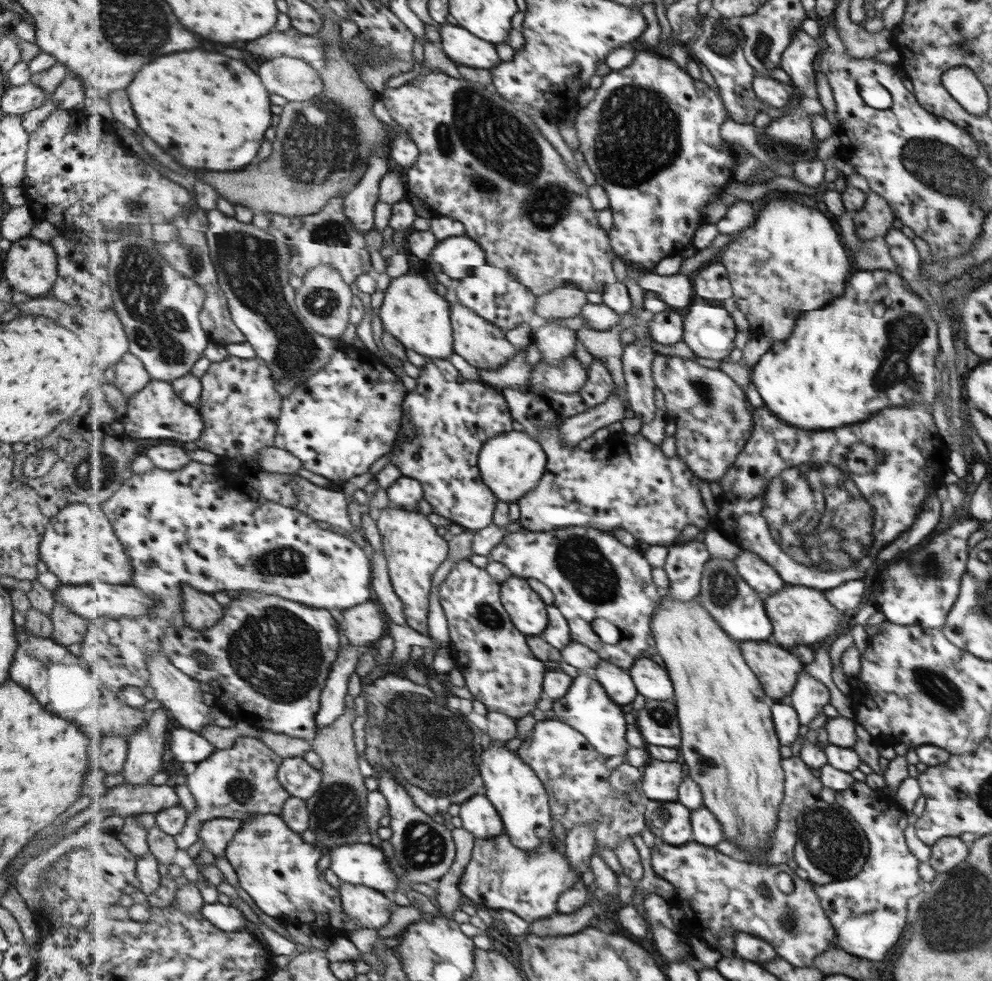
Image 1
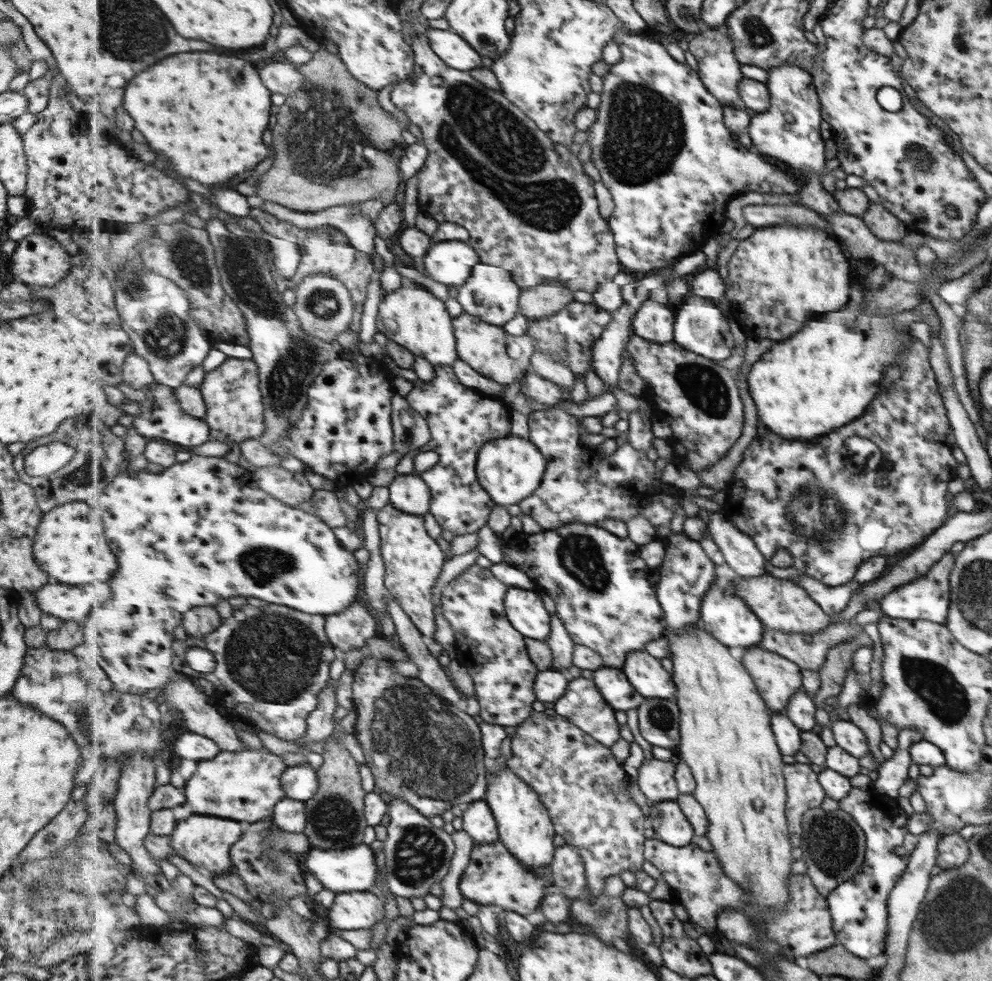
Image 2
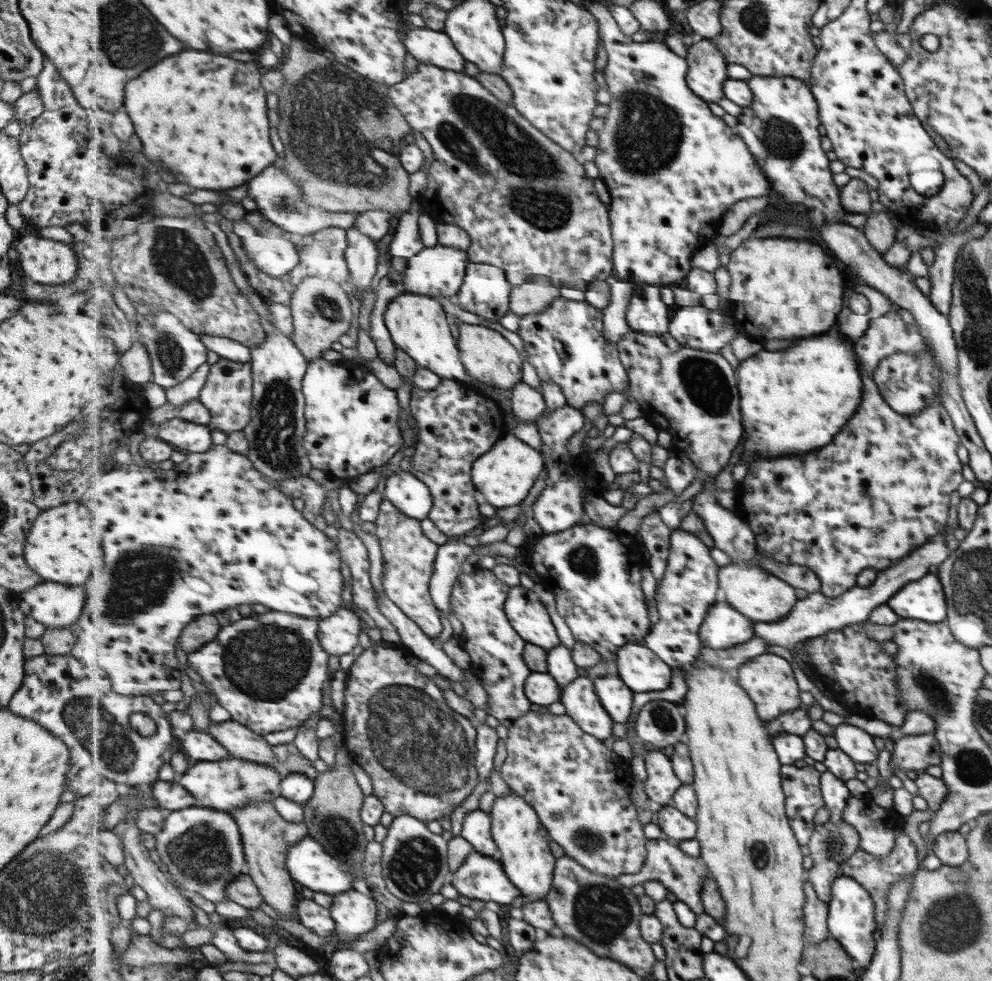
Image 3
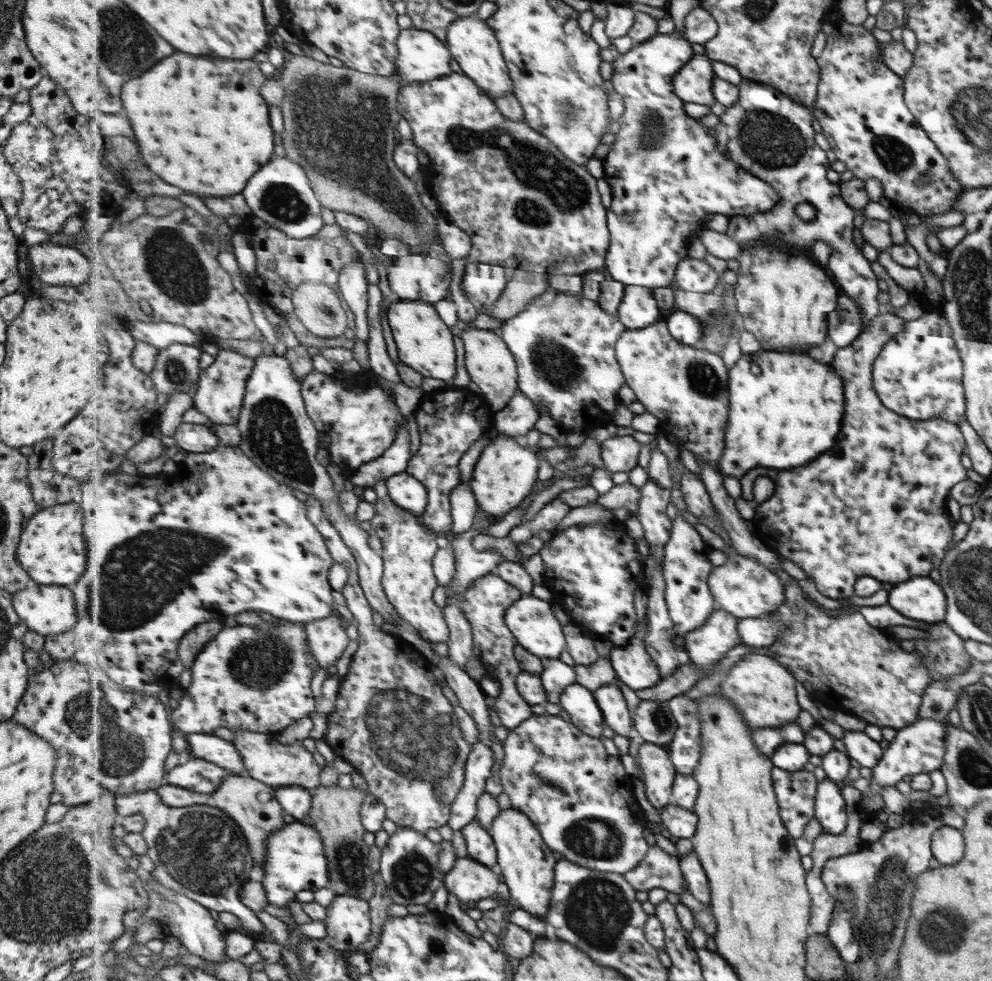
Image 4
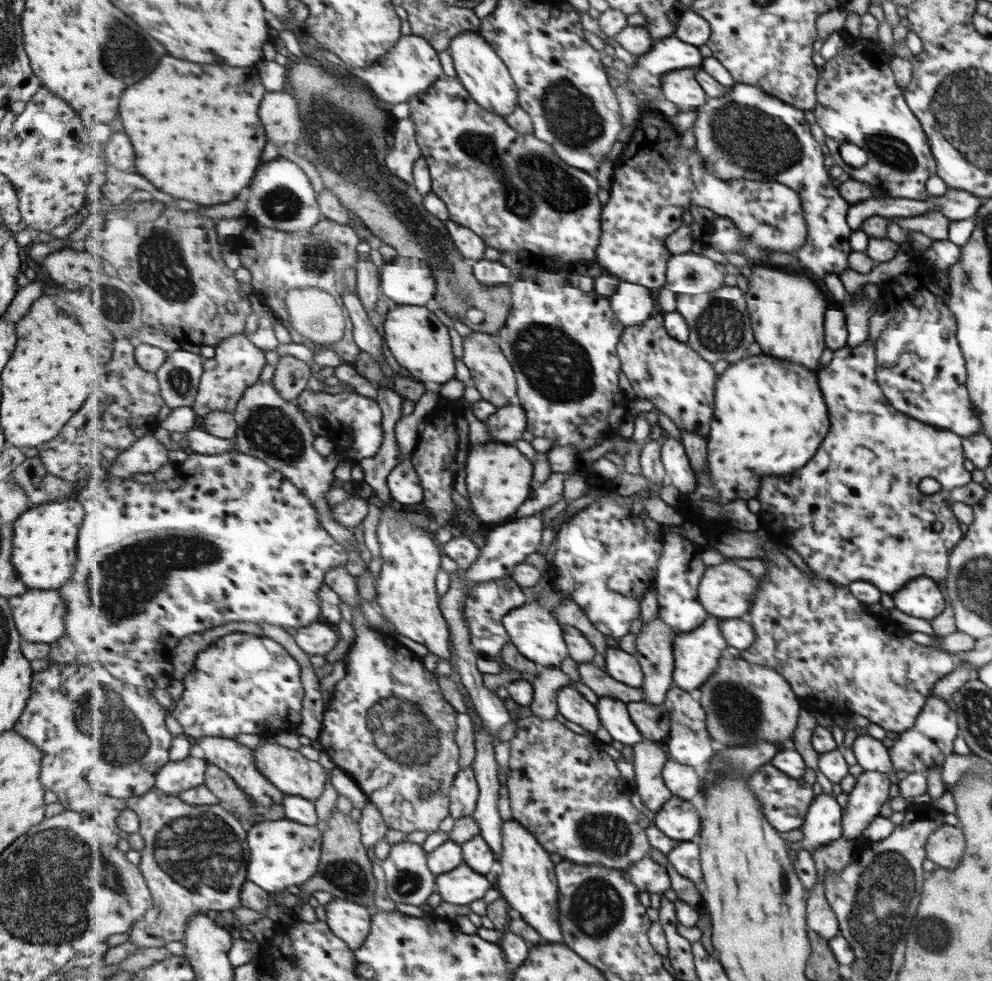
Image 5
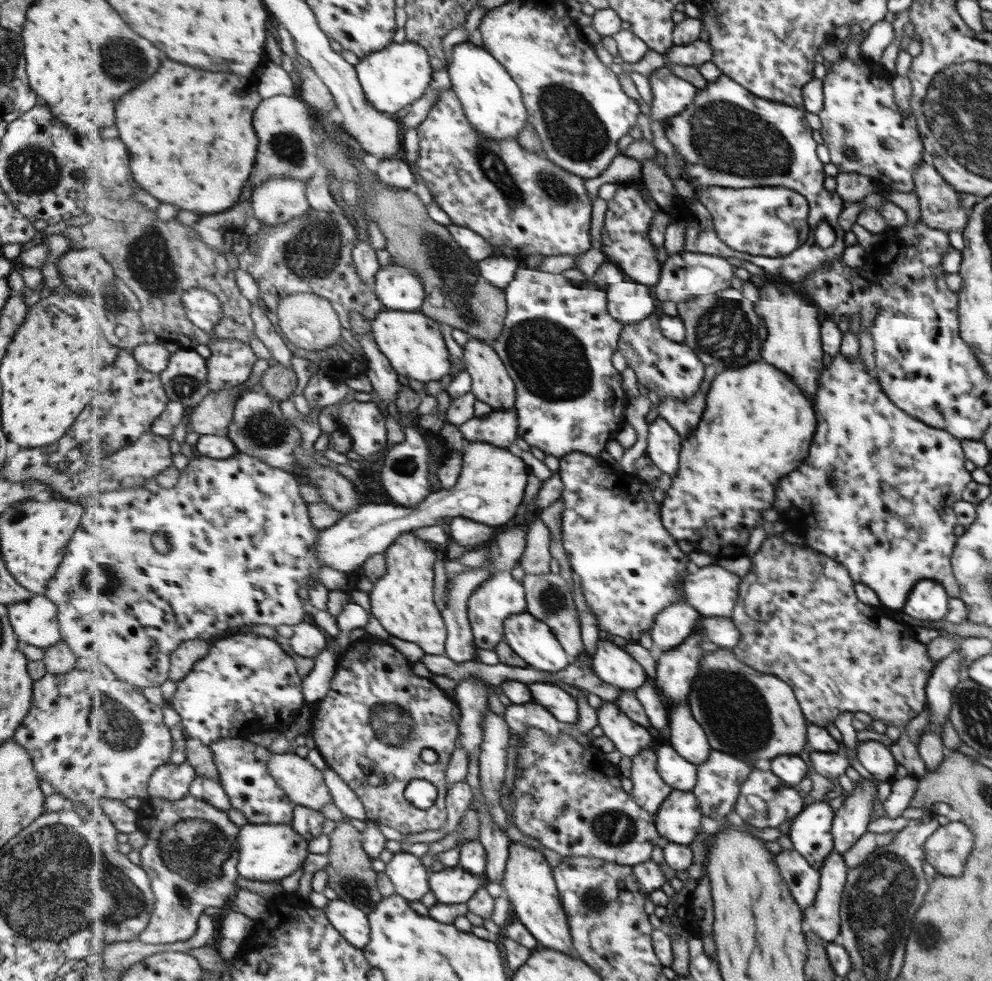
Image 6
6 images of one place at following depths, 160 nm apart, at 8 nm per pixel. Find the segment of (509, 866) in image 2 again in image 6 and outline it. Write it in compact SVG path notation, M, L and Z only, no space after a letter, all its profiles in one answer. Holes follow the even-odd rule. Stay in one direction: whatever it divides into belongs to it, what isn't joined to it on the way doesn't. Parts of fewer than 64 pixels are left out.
M463 867L444 868L430 876L431 891L443 904L469 903L483 886L477 875Z

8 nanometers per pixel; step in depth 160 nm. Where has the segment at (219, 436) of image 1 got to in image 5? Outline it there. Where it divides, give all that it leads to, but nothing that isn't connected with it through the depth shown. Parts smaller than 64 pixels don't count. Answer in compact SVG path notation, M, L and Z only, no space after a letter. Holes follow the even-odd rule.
M244 333L226 338L215 347L215 358L205 360L206 370L203 373L200 389L193 406L200 419L215 410L234 412L239 401L246 394L247 388L259 381L259 376L267 364L265 351L255 346L254 341Z

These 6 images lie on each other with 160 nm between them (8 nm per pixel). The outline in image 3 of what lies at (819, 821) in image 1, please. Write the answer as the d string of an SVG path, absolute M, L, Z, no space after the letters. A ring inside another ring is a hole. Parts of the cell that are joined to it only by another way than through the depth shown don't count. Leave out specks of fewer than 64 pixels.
M841 820L838 823L825 821L823 824L814 824L812 833L806 842L809 849L809 857L812 860L812 866L807 870L810 873L807 876L818 895L818 899L828 903L830 899L830 886L833 880L840 874L840 866L846 860L849 860L854 852L860 848L860 838L853 826Z

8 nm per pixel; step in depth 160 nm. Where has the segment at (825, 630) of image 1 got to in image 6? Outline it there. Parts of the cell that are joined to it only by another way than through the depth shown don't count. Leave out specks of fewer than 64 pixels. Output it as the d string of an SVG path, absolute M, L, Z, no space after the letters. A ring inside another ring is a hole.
M718 564L693 568L684 582L688 601L703 617L731 617L742 578Z

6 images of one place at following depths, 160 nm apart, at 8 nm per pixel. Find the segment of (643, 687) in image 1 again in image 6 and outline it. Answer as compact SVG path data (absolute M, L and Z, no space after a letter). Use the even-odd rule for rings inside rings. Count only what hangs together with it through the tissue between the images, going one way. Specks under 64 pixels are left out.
M599 638L592 660L597 676L623 691L637 691L649 680L643 666L623 647L608 639Z

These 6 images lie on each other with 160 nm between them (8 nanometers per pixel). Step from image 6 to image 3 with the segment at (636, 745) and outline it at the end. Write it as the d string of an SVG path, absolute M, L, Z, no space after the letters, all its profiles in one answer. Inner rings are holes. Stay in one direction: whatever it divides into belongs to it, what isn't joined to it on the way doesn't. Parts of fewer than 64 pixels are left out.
M613 674L598 677L594 680L603 707L615 722L627 723L633 708L633 691L621 677Z

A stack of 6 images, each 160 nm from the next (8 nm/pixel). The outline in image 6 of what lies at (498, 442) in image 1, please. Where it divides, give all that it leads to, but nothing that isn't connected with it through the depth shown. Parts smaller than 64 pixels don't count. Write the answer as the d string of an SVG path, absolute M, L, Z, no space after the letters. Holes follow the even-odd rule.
M469 442L466 448L463 472L455 488L441 488L432 492L416 507L365 503L331 528L323 529L316 544L322 565L351 573L357 566L362 566L369 556L384 553L398 536L419 528L436 526L439 520L447 516L467 516L471 521L483 522L492 527L507 527L507 522L516 516L525 500L525 488L529 484L527 464L513 452L486 442Z

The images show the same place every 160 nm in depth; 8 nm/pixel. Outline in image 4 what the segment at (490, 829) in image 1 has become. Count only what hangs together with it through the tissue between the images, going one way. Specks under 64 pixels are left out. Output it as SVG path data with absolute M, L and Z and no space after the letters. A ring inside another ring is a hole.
M473 819L463 830L468 846L468 856L481 864L493 868L498 864L498 848L490 830Z

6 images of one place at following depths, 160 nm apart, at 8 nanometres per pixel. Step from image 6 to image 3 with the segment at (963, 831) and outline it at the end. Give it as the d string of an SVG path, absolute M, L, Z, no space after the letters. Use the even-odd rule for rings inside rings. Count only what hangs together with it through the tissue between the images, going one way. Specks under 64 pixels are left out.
M958 830L942 832L934 839L931 852L937 856L942 866L958 867L969 858L969 850L965 850L965 841Z

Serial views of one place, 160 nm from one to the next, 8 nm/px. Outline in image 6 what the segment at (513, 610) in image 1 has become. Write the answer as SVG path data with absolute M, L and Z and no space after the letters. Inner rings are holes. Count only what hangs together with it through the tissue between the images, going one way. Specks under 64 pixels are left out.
M529 611L511 615L506 620L505 641L529 666L547 673L565 671L572 659L563 649L550 625Z

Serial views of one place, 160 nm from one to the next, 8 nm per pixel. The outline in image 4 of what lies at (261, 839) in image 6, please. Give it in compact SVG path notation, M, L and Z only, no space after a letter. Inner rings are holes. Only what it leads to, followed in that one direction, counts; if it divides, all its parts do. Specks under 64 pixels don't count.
M299 820L286 824L268 838L268 851L261 868L268 902L275 906L287 906L291 900L297 898L297 892L301 890L314 891L330 887L330 865L322 833L313 824L302 824Z

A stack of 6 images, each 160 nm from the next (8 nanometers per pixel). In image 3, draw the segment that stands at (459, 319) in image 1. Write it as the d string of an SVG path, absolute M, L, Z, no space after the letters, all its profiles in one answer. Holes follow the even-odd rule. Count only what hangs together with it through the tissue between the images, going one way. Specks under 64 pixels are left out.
M462 323L458 347L466 371L484 388L493 387L513 391L522 382L523 356L501 332L483 325Z

